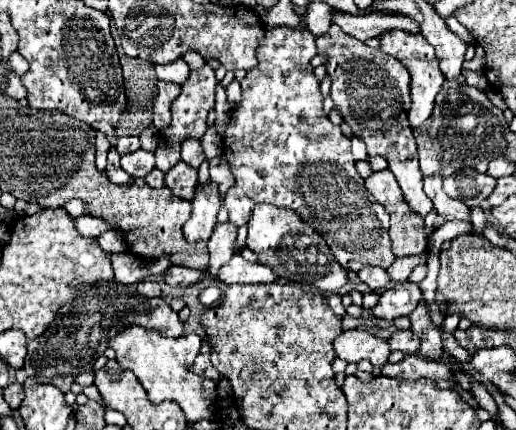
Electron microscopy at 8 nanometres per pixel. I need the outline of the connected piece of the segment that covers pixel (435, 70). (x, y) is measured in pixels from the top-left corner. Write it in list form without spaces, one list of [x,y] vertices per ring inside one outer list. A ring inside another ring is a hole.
[[[402,29],[396,31],[384,31],[380,39],[380,49],[396,59],[402,61],[402,65],[408,69],[410,73],[410,93],[412,93],[412,107],[408,111],[408,121],[410,127],[418,127],[422,121],[426,121],[432,115],[432,107],[434,107],[434,97],[440,91],[442,83],[444,83],[444,75],[438,67],[438,57],[434,55],[434,47],[430,47],[430,43],[418,35],[418,33],[408,33]]]

